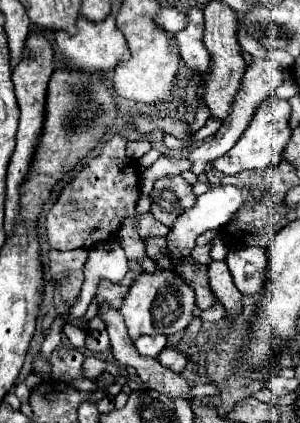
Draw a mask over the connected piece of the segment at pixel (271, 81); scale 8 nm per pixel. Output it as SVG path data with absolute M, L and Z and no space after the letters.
M253 58L253 62L247 66L247 72L245 72L245 76L243 76L241 92L239 92L239 96L237 96L235 102L233 102L233 108L231 108L229 118L221 124L221 128L217 130L217 134L213 136L213 140L203 142L203 144L191 148L187 160L191 162L191 172L193 172L193 174L201 174L207 164L211 164L213 160L221 158L225 152L229 152L229 150L235 146L235 142L241 138L241 134L243 134L245 128L249 126L249 120L253 118L255 108L261 104L263 98L267 98L271 92L275 92L281 82L283 82L283 68L281 68L279 62L275 62L273 58Z

